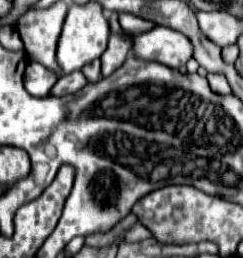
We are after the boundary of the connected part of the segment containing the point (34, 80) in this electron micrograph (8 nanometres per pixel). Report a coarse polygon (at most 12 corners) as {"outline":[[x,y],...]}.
{"outline":[[41,63],[25,69],[25,89],[43,97],[55,85],[55,75]]}

